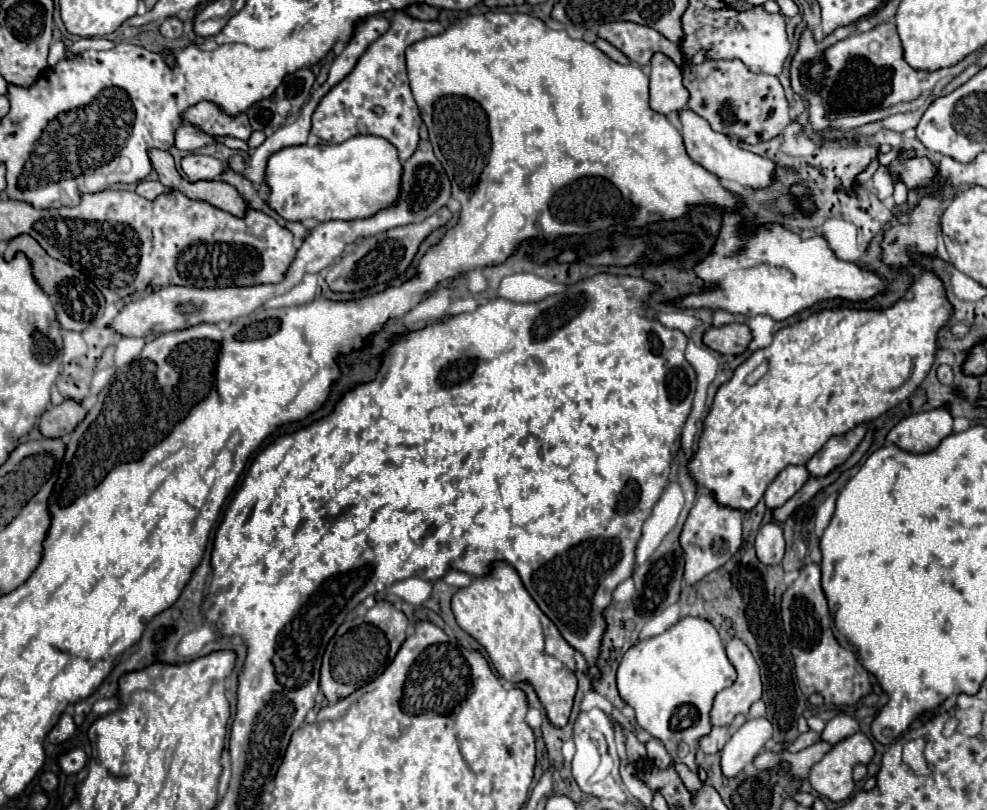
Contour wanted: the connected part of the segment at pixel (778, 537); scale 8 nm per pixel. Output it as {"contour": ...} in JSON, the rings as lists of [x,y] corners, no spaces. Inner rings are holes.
{"contour":[[[770,522],[764,524],[756,536],[756,554],[764,564],[780,564],[784,558],[786,542],[784,542],[784,530],[780,524]]]}

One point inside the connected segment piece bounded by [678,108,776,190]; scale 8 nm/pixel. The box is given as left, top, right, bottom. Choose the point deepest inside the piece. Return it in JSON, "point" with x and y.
{"point":[712,150]}

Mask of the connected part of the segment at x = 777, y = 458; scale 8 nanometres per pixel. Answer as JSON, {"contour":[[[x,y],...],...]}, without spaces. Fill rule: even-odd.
{"contour":[[[912,268],[912,274],[916,276],[914,284],[912,284],[912,294],[914,298],[912,300],[902,300],[898,302],[896,306],[888,308],[888,310],[852,310],[852,308],[840,308],[840,310],[822,310],[818,314],[812,314],[810,318],[806,320],[800,320],[788,328],[782,328],[774,334],[774,340],[768,348],[762,348],[762,350],[756,350],[744,364],[740,364],[734,372],[734,376],[722,384],[716,392],[716,398],[714,398],[714,404],[708,412],[708,416],[704,418],[704,430],[702,430],[702,436],[698,440],[698,448],[694,452],[694,458],[688,462],[688,472],[692,472],[692,476],[696,476],[696,484],[706,488],[708,492],[712,492],[712,498],[718,502],[718,504],[724,504],[726,508],[740,508],[740,512],[750,512],[752,508],[756,508],[756,504],[762,500],[768,484],[788,466],[788,464],[806,464],[826,442],[828,438],[832,436],[838,436],[838,434],[844,434],[848,430],[852,430],[854,426],[862,424],[862,422],[870,422],[874,418],[878,418],[880,414],[884,414],[886,410],[890,410],[892,406],[900,404],[902,400],[906,400],[916,388],[918,384],[924,380],[924,376],[928,374],[932,362],[934,362],[934,352],[936,352],[936,332],[948,322],[950,314],[952,314],[952,308],[944,296],[944,286],[942,282],[930,274],[930,272],[922,272],[920,268]],[[762,362],[768,364],[768,372],[762,380],[758,380],[756,386],[746,386],[744,380],[746,376],[756,370]]]}

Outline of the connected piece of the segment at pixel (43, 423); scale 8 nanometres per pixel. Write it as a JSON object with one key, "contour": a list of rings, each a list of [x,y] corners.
{"contour":[[[64,400],[58,406],[48,408],[40,418],[40,432],[48,438],[64,438],[74,432],[76,424],[84,420],[86,408],[76,400]]]}

